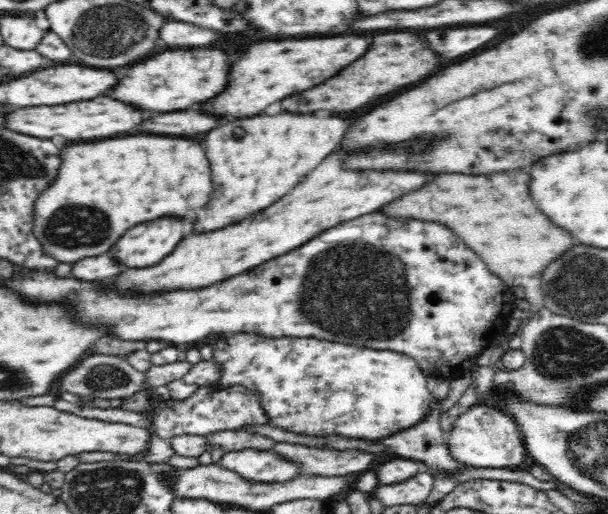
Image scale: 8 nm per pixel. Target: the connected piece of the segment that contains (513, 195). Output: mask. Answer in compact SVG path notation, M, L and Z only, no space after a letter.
M531 167L491 173L489 177L445 173L425 185L425 189L413 191L385 205L383 211L393 217L437 221L453 229L505 285L520 286L525 291L526 299L533 305L531 312L527 312L530 316L543 307L543 271L549 267L551 261L567 253L575 245L575 239L569 237L569 233L565 233L563 229L557 229L549 221L549 217L545 217L541 209L537 209L537 203L529 193L529 169Z

